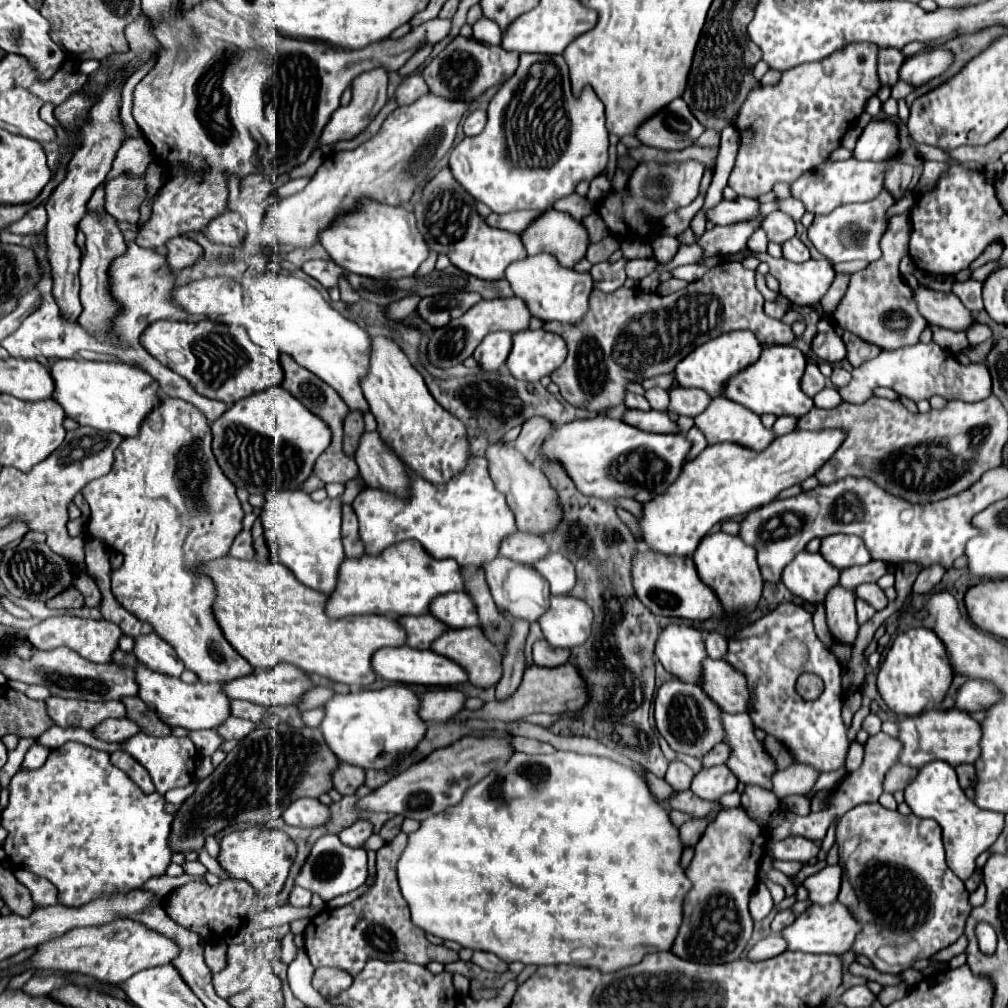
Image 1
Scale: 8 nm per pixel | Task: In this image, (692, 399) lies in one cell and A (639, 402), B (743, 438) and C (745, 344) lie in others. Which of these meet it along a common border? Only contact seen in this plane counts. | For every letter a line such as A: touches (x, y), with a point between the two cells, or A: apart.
A: apart
B: touches (705, 409)
C: touches (697, 388)

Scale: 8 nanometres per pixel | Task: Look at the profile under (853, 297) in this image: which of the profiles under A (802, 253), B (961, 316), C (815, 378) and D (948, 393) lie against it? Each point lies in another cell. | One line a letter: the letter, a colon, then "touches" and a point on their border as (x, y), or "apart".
A: apart
B: touches (918, 310)
C: apart
D: touches (899, 347)

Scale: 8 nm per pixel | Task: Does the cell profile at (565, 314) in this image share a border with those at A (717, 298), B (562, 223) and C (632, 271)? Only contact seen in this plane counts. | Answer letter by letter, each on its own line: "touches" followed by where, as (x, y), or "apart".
A: touches (574, 322)
B: touches (554, 257)
C: apart

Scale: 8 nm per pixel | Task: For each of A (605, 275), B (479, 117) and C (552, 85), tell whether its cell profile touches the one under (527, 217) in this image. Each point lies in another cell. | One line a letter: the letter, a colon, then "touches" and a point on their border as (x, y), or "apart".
A: apart
B: apart
C: touches (518, 210)

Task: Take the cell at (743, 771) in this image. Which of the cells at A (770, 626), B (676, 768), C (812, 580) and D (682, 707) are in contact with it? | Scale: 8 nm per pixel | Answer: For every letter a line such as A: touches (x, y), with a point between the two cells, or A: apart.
A: touches (750, 720)
B: apart
C: apart
D: touches (722, 726)

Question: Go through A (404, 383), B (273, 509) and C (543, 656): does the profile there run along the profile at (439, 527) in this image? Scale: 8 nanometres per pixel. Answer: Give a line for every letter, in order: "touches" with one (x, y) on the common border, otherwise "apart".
A: touches (440, 483)
B: touches (357, 495)
C: apart

